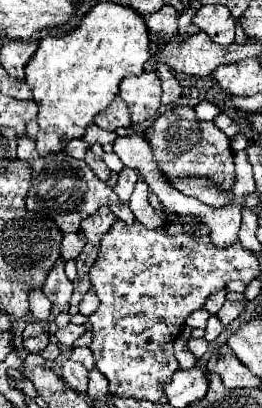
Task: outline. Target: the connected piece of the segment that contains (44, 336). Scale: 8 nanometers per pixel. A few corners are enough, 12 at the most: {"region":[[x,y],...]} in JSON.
{"region":[[49,333],[39,337],[24,338],[27,351],[39,353],[49,343]]}

